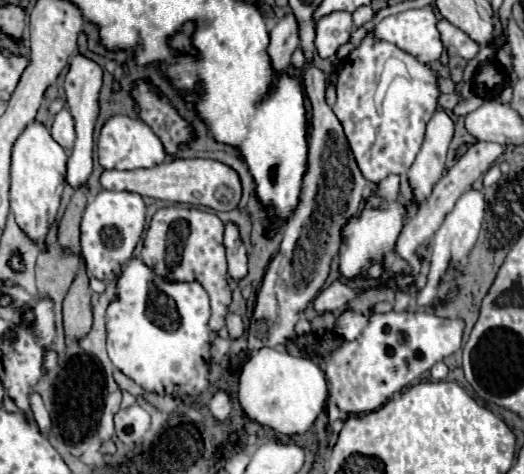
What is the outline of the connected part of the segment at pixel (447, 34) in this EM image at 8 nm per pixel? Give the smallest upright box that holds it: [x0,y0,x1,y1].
[438,18,480,60]

